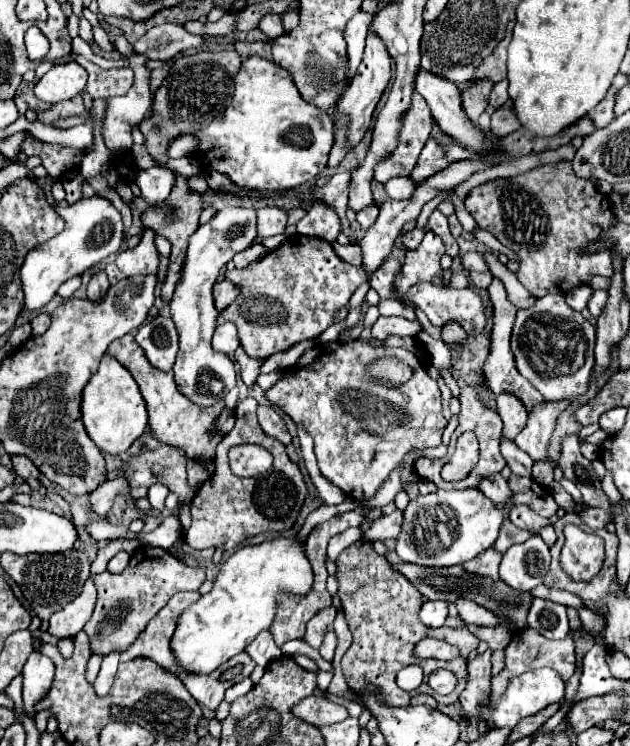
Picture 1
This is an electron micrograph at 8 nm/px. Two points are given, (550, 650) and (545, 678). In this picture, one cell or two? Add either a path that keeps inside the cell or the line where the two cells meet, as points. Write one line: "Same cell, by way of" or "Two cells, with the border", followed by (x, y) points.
Two cells, with the border (496, 702), (501, 700), (501, 696), (504, 696), (505, 688), (509, 687), (509, 680), (534, 669), (544, 667), (555, 669), (556, 673), (566, 682)

